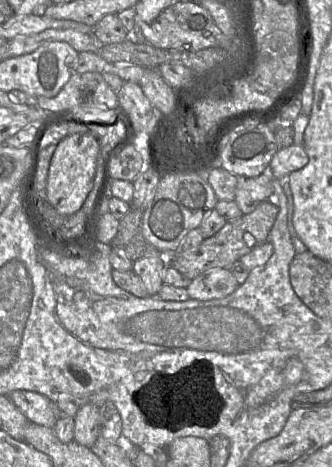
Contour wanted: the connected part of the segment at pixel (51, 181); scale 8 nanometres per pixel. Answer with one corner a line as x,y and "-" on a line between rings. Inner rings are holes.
75,133
59,142
51,160
46,194
52,207
59,213
76,213
84,204
93,187
100,145
92,133

